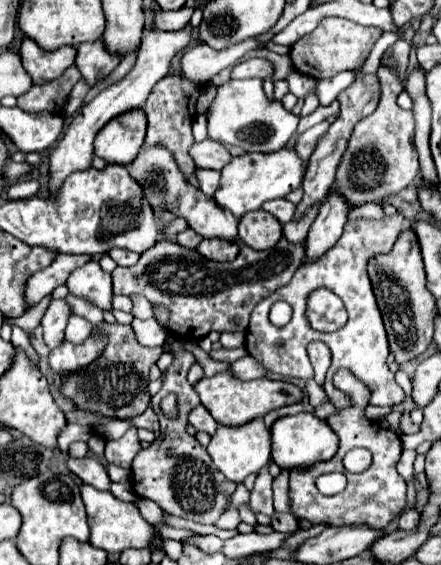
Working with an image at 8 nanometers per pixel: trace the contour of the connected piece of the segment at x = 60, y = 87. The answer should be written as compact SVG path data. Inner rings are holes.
M75 66L67 68L63 76L53 80L51 84L31 86L23 96L17 98L17 106L25 112L51 112L57 116L65 114L65 100L71 88L79 82L79 70Z

